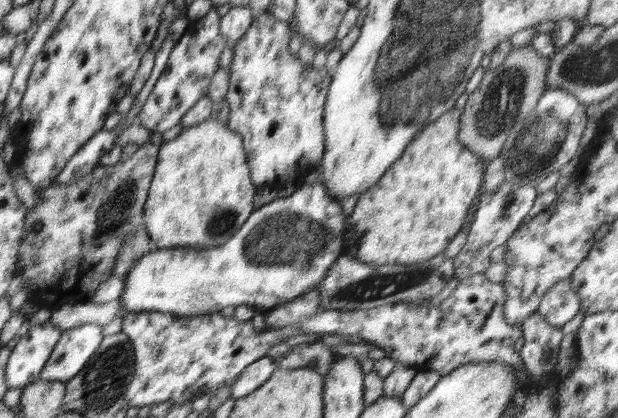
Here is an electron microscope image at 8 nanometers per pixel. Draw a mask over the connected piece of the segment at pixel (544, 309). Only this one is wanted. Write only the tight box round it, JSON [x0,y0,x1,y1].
[537,277,582,330]

